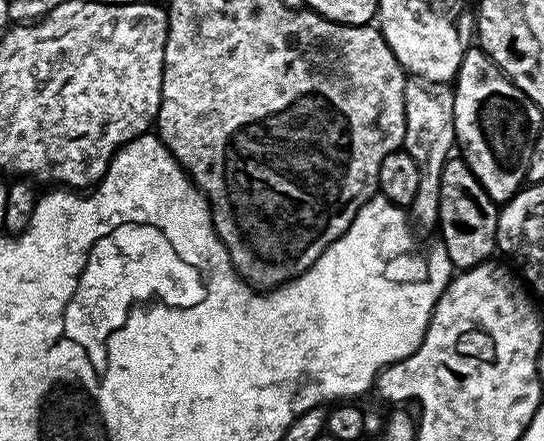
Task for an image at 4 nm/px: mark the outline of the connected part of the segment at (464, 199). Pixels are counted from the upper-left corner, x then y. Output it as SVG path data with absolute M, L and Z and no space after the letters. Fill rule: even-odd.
M452 158L445 162L445 170L441 170L441 206L439 207L439 222L437 225L438 239L445 246L449 254L449 262L452 269L462 270L472 268L478 264L488 263L491 255L497 252L497 218L499 217L500 205L485 194L485 186L477 182L473 170L461 158Z

